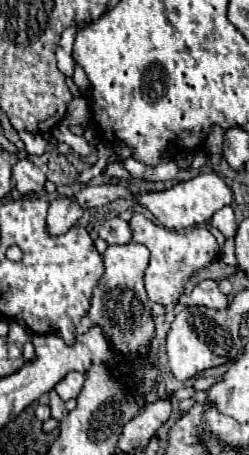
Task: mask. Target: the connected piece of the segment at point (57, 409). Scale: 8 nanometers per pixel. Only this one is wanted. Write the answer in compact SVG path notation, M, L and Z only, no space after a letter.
M50 391L50 409L52 409L52 417L62 421L68 415L68 409L64 407L64 401L60 401L60 397L56 395L56 391Z

